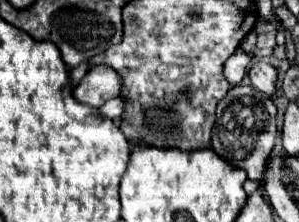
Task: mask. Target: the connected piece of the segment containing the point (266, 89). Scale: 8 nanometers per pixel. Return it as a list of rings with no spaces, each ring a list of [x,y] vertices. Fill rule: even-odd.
[[[257,61],[249,69],[249,77],[251,77],[251,85],[255,89],[265,93],[267,97],[275,97],[275,93],[277,93],[277,67],[273,67],[271,63],[265,63],[265,61]]]

